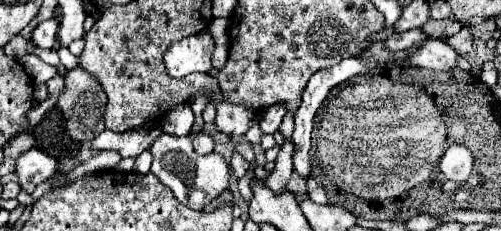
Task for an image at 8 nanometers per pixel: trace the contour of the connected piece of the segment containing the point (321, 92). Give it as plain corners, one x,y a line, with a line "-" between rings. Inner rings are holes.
357,55
357,57
343,59
341,63
337,63
337,65
333,65
333,67
325,67
325,69
317,71
317,73
309,79
309,83
307,83
307,87
305,87
305,91
303,91
301,107
299,107
297,113
295,113
295,131
293,131
293,145
295,145
295,151
293,151
293,165
295,165
295,171
297,171
303,179
309,179
309,177
311,177
309,147
311,147
313,117
315,117
317,109
321,107
321,103
325,101
325,97
329,95
329,91
331,91
335,85
339,85
339,83
343,83
343,81
355,77
355,75
365,75
365,73
371,73
371,71
375,71
375,69
387,69
387,67
389,67
389,65
383,63
383,61
375,61
375,59
369,59
369,57
365,57
365,55
361,55
361,57

